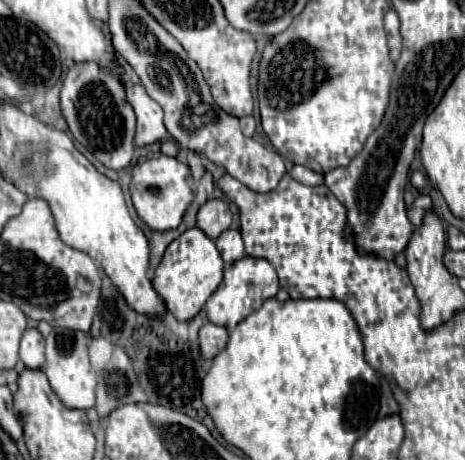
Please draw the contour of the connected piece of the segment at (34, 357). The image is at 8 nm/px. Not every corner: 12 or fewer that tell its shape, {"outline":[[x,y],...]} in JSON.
{"outline":[[26,329],[20,361],[28,369],[44,365],[44,339],[38,329]]}

